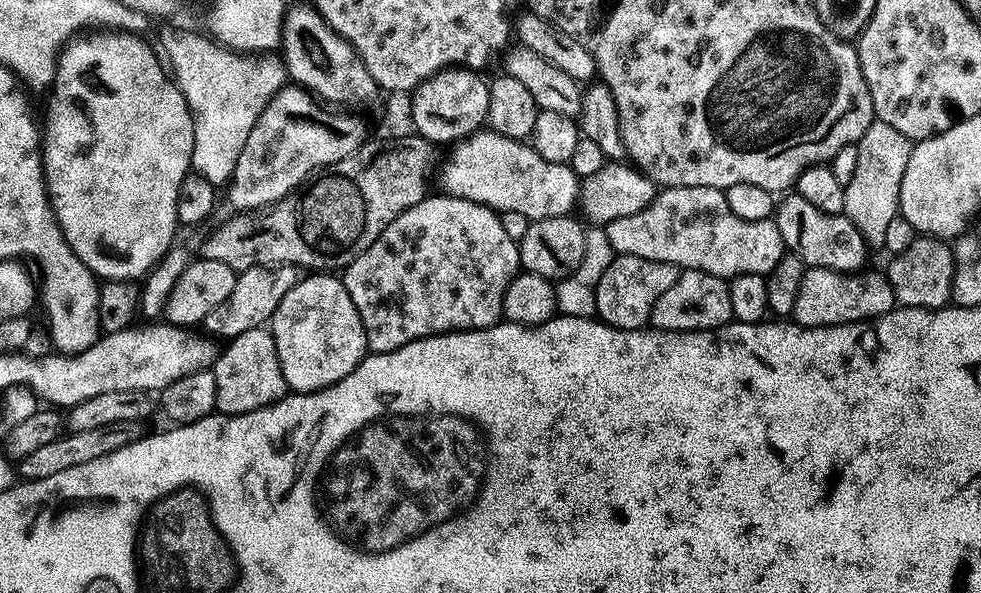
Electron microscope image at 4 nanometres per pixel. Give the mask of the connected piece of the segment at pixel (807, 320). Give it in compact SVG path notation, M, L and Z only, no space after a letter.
M808 268L802 278L802 286L798 286L798 302L794 302L791 319L801 328L825 328L835 324L857 324L859 320L873 321L891 312L897 303L887 275L883 271L868 271L835 272L825 268Z

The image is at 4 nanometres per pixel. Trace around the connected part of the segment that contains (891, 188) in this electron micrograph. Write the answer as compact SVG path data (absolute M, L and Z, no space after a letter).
M883 118L873 119L872 125L866 130L866 134L862 134L862 138L856 144L858 166L854 166L854 178L850 178L850 182L843 185L843 215L847 216L850 222L854 222L856 228L864 236L864 243L873 249L883 249L890 218L894 218L899 213L902 174L906 174L906 162L910 162L912 146L913 141L906 139L902 134L898 134L898 130L894 130L894 126L888 126Z

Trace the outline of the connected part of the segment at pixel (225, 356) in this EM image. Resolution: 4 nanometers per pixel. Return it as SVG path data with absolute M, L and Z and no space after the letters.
M267 327L246 330L241 336L227 341L228 349L217 355L211 367L216 383L216 412L225 417L241 416L277 402L289 391L282 366L278 362L278 350Z

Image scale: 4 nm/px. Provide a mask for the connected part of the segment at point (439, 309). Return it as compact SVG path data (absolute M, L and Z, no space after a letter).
M425 195L422 202L398 214L374 243L343 269L344 285L362 318L372 352L393 352L415 340L446 332L491 328L501 319L506 290L521 271L519 243L502 230L500 217L493 209L457 196L439 195Z

